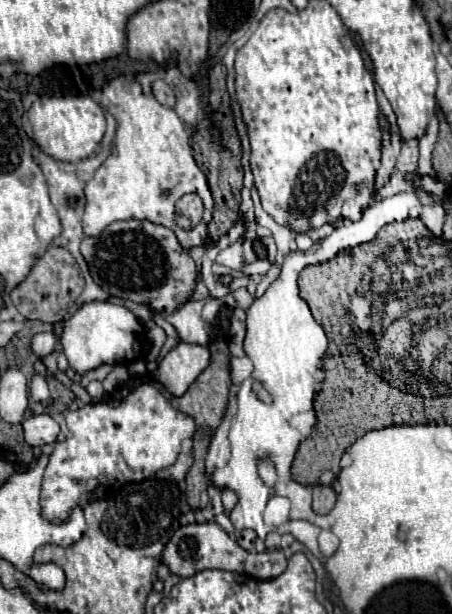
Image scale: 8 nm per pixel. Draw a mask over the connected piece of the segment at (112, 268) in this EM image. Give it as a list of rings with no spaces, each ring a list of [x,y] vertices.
[[[129,219],[111,223],[101,235],[85,237],[81,253],[101,289],[113,297],[131,299],[157,311],[175,311],[177,305],[189,301],[195,289],[197,267],[189,251],[181,247],[171,229],[151,221]]]

